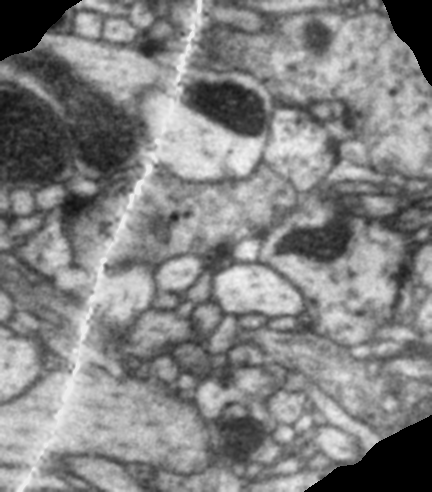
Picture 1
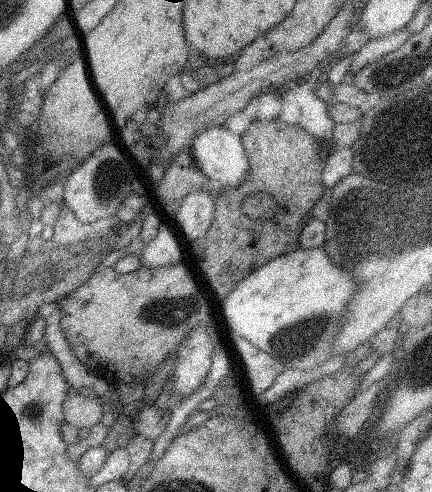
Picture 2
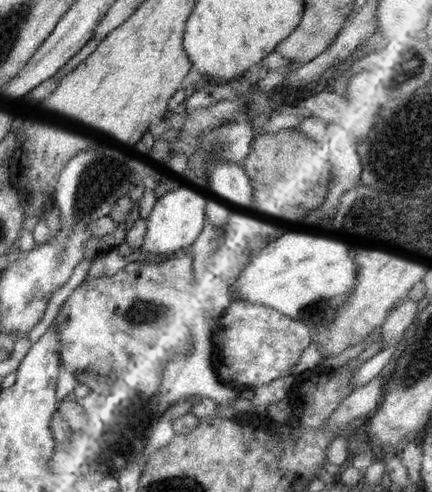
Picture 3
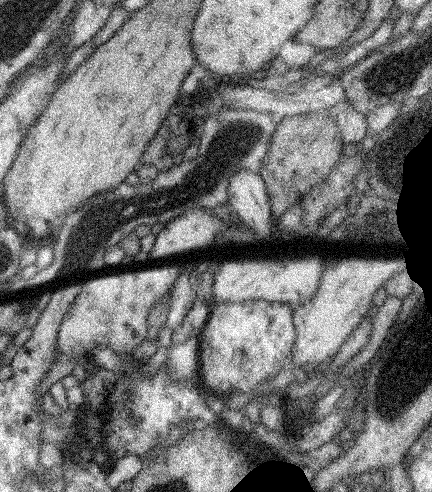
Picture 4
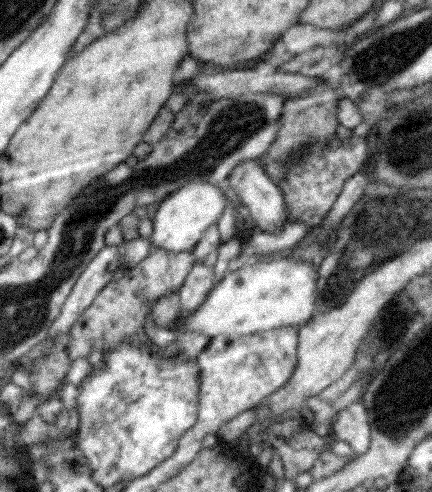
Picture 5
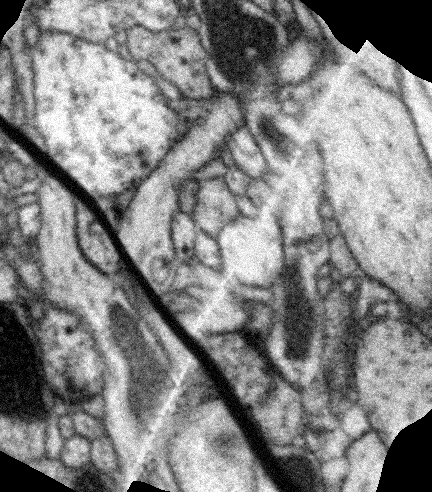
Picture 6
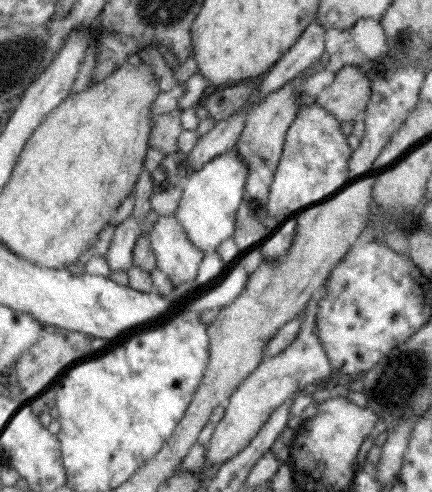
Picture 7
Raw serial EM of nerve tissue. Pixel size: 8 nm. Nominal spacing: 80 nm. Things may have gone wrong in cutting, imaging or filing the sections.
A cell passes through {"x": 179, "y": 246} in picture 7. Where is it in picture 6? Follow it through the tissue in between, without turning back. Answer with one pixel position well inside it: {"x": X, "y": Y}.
{"x": 213, "y": 204}

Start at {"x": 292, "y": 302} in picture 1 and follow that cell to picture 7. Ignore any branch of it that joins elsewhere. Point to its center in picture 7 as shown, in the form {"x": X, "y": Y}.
{"x": 207, "y": 213}

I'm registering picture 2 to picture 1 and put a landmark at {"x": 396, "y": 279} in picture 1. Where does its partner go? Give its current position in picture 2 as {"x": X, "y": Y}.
{"x": 98, "y": 370}

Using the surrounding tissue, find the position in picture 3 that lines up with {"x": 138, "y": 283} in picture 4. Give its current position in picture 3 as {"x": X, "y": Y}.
{"x": 142, "y": 293}

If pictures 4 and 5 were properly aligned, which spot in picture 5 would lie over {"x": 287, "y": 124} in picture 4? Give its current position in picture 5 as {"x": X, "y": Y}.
{"x": 284, "y": 108}

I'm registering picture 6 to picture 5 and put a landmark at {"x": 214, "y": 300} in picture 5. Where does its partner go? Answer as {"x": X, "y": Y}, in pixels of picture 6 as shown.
{"x": 158, "y": 233}

